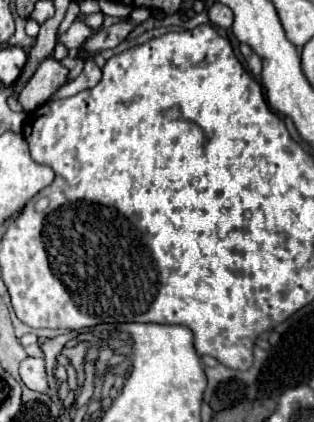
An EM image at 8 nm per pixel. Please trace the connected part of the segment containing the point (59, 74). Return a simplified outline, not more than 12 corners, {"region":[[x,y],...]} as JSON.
{"region":[[46,58],[20,94],[24,112],[68,84],[68,68]]}

